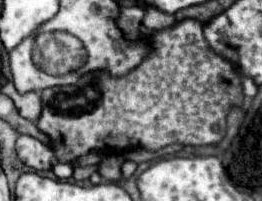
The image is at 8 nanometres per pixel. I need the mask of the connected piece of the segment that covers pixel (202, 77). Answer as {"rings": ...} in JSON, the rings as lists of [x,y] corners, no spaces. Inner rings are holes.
{"rings":[[[184,19],[168,29],[154,33],[152,37],[152,53],[142,61],[140,67],[132,69],[132,73],[124,77],[108,77],[108,73],[88,73],[78,79],[76,85],[70,87],[52,87],[42,91],[44,111],[40,121],[36,121],[38,129],[50,137],[50,143],[44,145],[34,137],[22,135],[16,141],[18,157],[36,171],[50,169],[52,163],[76,163],[76,157],[88,151],[106,149],[124,151],[130,147],[144,147],[148,151],[158,151],[172,143],[182,145],[214,145],[220,143],[226,135],[226,115],[232,105],[244,103],[244,93],[240,87],[240,71],[220,57],[204,39],[200,21]]]}

